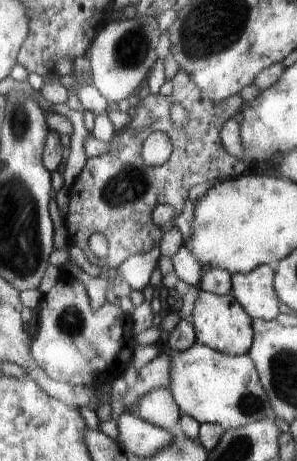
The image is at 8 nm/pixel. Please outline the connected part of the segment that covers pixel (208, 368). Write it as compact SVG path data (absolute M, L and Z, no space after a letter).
M197 343L183 352L169 353L172 385L167 389L181 414L193 417L200 425L221 425L224 431L261 421L270 414L270 405L248 353L229 356Z

